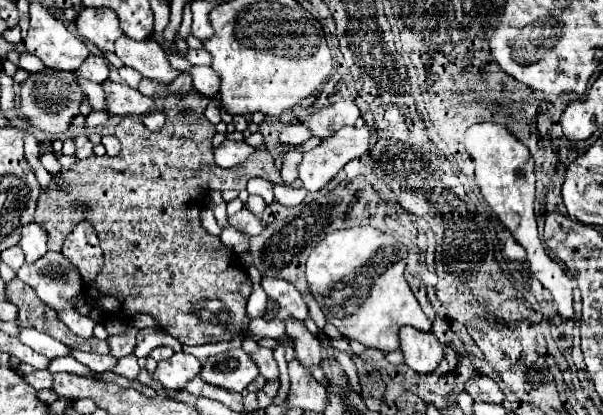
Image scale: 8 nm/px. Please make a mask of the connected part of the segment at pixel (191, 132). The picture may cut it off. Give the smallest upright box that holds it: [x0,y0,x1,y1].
[35,91,302,345]

